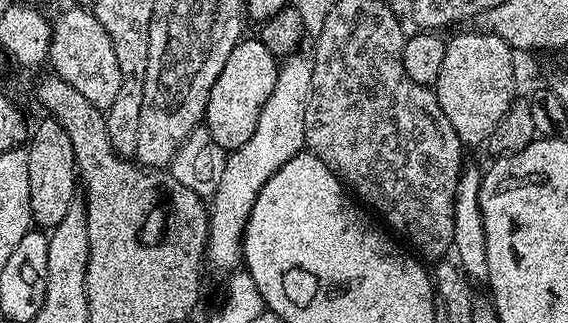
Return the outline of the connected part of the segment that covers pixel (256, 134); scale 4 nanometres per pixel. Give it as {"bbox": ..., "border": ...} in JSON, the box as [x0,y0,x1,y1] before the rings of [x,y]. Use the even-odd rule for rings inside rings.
{"bbox":[206,54,313,274],"border":[[[295,54],[281,61],[276,86],[272,86],[272,94],[268,94],[268,102],[264,102],[264,110],[260,110],[260,118],[256,122],[256,130],[252,130],[252,138],[244,142],[244,146],[233,149],[224,162],[224,175],[220,178],[220,186],[216,186],[209,205],[210,233],[206,235],[206,260],[214,268],[224,274],[237,269],[243,263],[242,236],[246,233],[246,223],[252,214],[252,206],[256,206],[256,198],[264,188],[264,182],[284,166],[297,152],[306,148],[304,138],[304,114],[308,114],[308,102],[312,98],[313,59],[309,55]]]}

